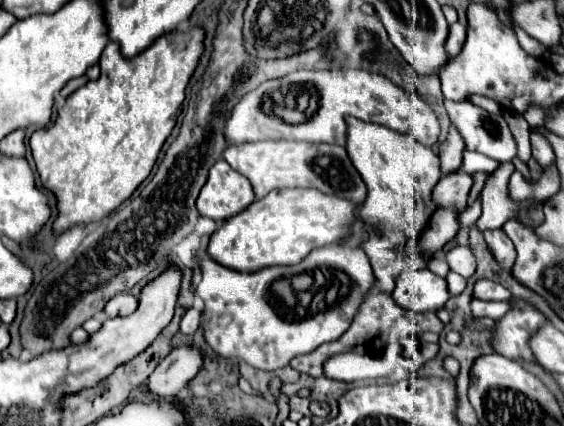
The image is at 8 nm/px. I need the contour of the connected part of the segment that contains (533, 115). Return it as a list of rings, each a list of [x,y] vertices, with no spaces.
[[[531,105],[522,116],[526,119],[531,128],[542,126],[544,123],[544,111],[536,105]]]

